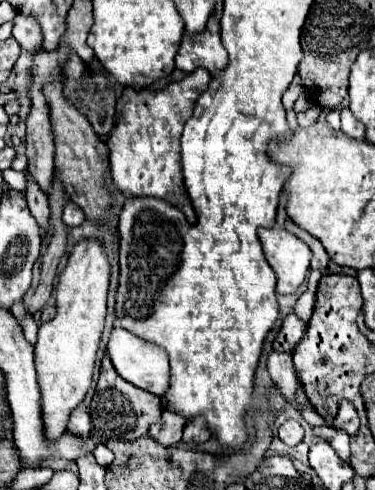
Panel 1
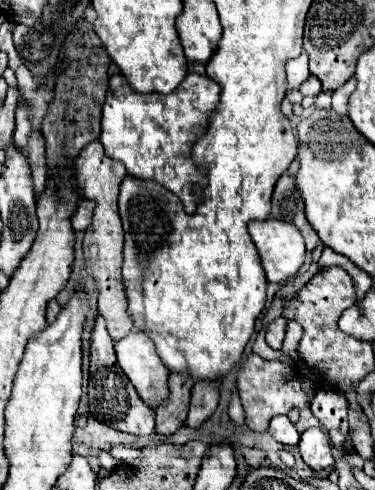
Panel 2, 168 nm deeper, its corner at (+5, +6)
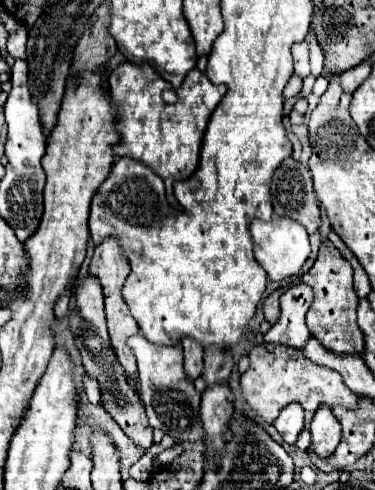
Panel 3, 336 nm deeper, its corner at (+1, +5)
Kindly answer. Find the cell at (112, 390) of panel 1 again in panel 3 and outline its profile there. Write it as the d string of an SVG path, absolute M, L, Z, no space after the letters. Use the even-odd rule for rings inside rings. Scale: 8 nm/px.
M88 277L82 285L74 283L76 289L76 305L78 309L70 315L70 329L76 335L76 345L82 355L82 365L86 373L98 381L100 393L102 393L102 405L110 413L110 417L122 427L122 431L138 445L150 447L152 445L152 427L148 423L144 405L140 403L138 393L128 385L128 379L124 377L124 369L112 349L108 331L106 331L106 315L104 315L104 297L102 287L96 281L96 277Z

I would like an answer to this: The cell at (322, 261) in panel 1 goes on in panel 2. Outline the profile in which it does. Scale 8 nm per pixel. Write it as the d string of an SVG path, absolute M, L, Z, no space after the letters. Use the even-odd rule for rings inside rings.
M284 172L278 178L278 182L276 182L276 188L274 188L274 194L272 194L272 214L270 216L272 218L278 218L278 220L292 222L302 232L304 242L306 242L306 248L310 252L320 242L316 230L306 220L304 200L302 200L302 196L300 196L300 192L296 188L296 180L288 172Z

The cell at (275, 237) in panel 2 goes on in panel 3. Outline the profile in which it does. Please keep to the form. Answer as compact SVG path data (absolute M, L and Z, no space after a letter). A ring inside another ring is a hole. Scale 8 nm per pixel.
M274 217L270 221L254 219L250 223L250 231L254 239L254 257L264 267L264 271L272 281L282 281L298 275L298 271L302 269L302 265L310 255L310 243L308 243L308 233L304 225L288 217Z

